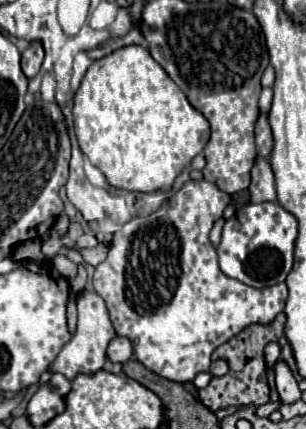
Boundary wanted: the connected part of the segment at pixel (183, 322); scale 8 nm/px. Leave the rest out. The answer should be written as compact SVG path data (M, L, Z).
M188 180L172 198L162 202L162 206L148 216L136 216L126 222L108 246L108 256L96 266L94 288L96 294L106 302L112 326L118 336L130 338L136 358L158 376L174 382L192 382L196 374L208 372L212 352L234 338L250 324L268 324L284 310L288 288L286 284L276 284L268 288L252 288L240 280L228 278L220 266L214 246L208 234L218 218L222 218L224 208L230 202L230 194L212 186L206 180Z

